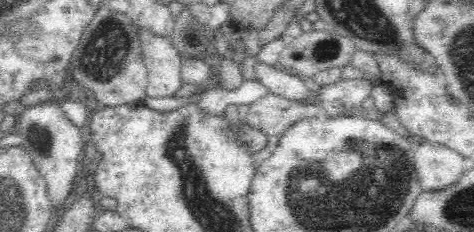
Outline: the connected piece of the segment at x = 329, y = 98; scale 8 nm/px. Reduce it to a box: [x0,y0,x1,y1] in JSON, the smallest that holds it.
[321,76,375,118]

